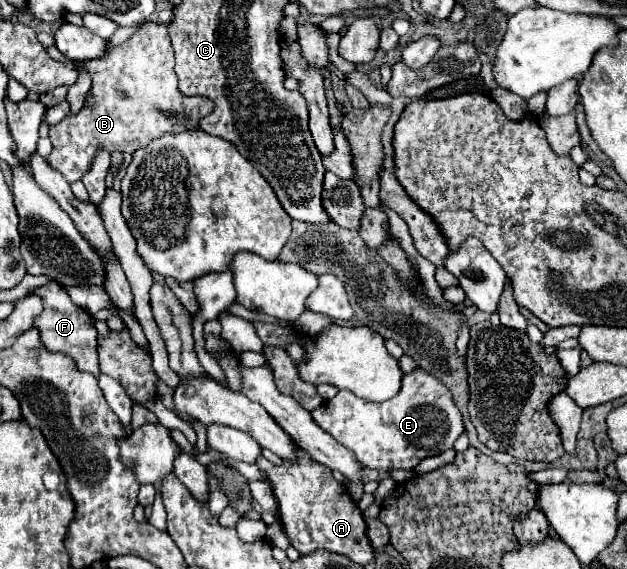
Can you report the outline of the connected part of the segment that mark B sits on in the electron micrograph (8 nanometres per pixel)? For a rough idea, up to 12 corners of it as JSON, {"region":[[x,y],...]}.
{"region":[[148,21],[84,63],[92,103],[50,127],[74,183],[98,147],[132,155],[198,129],[214,105],[168,103],[168,27]]}

